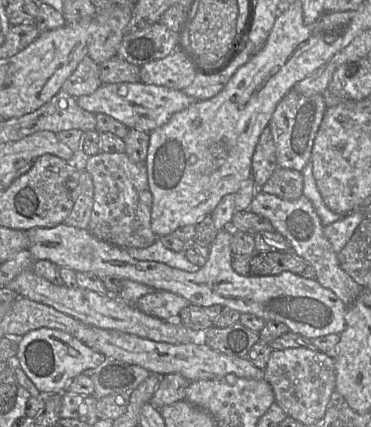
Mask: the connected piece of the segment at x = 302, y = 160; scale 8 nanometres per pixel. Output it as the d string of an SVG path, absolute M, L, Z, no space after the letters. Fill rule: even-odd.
M291 89L280 100L269 121L278 167L301 171L311 159L316 134L326 111L325 94L303 95Z

